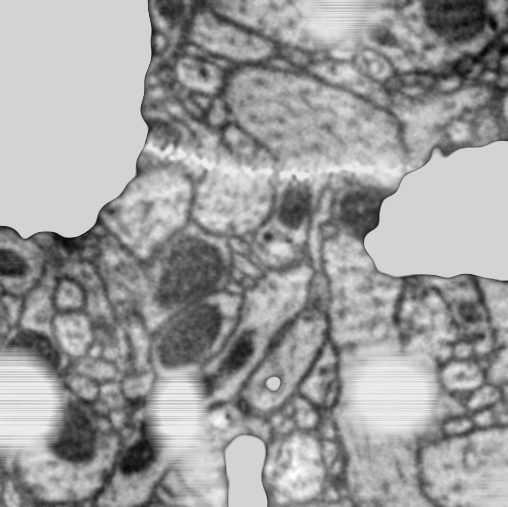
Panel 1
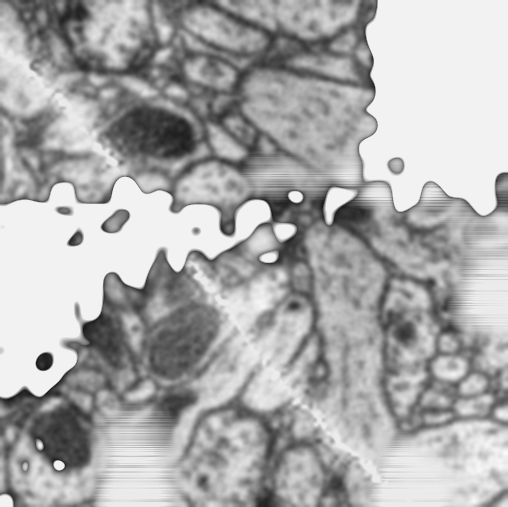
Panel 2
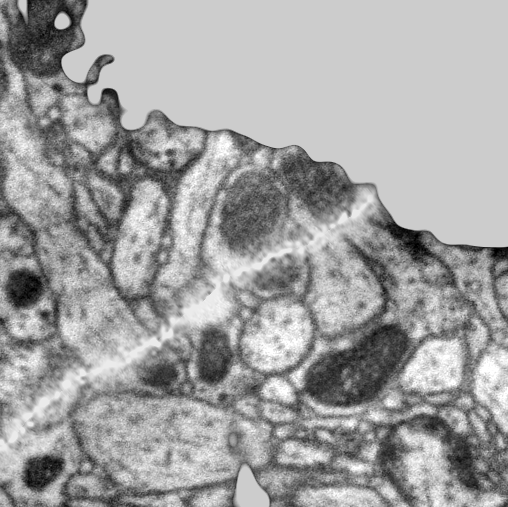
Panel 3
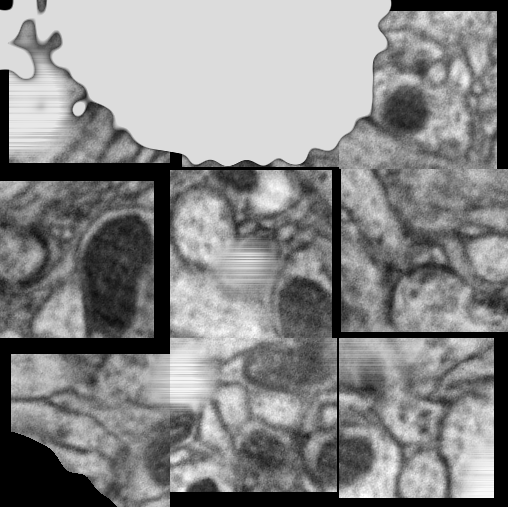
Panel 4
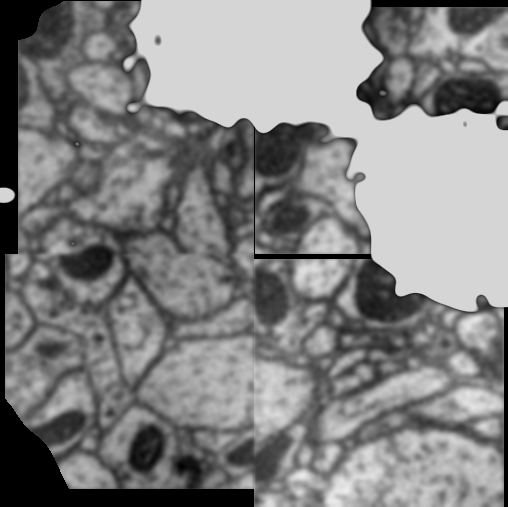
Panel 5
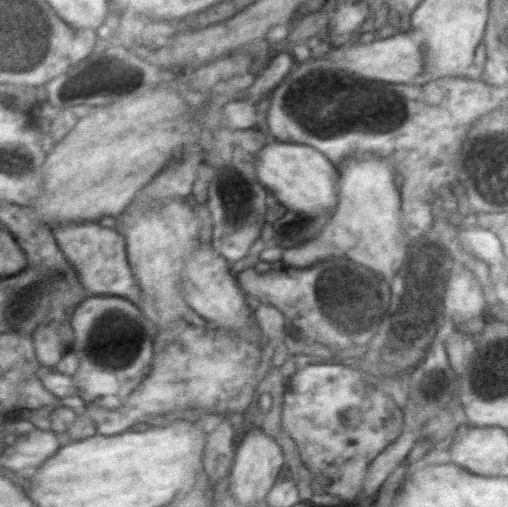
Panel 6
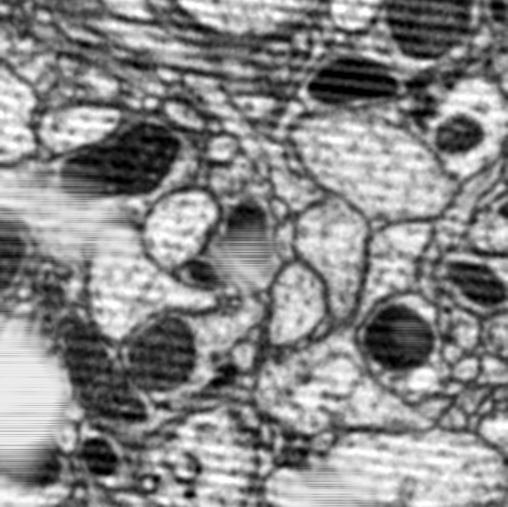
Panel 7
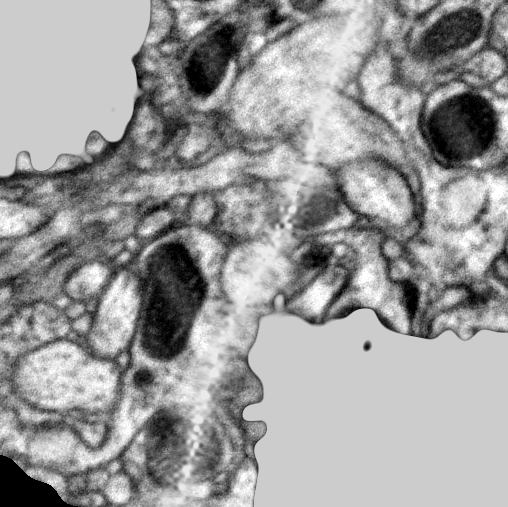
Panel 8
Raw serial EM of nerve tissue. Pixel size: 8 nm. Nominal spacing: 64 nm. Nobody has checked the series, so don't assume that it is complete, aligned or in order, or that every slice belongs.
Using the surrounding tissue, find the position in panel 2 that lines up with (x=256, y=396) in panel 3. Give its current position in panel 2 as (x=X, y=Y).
(x=248, y=147)

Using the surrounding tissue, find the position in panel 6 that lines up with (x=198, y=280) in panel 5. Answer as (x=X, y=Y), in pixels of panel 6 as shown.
(x=172, y=241)

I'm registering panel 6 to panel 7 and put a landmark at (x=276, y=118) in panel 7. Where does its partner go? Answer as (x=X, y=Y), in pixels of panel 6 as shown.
(x=183, y=97)

